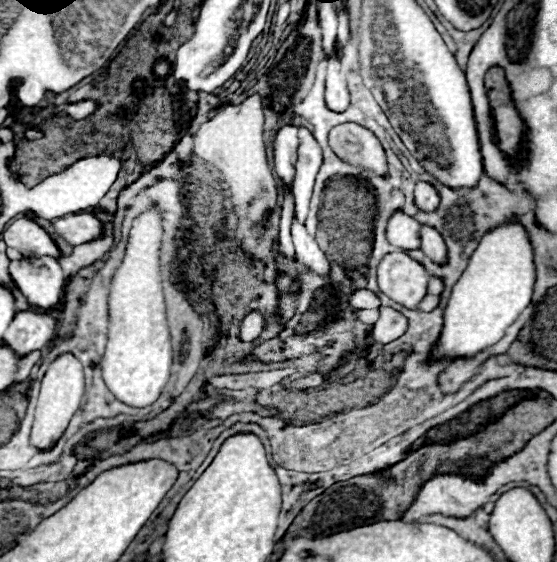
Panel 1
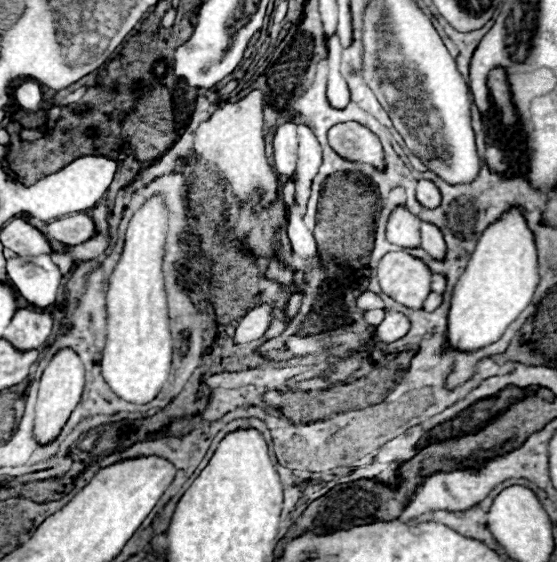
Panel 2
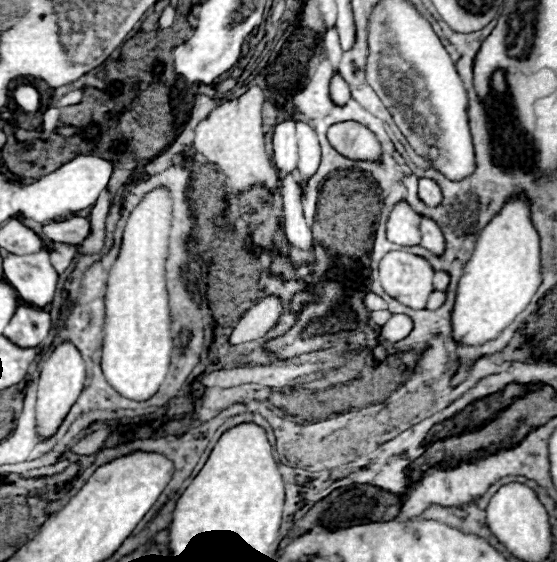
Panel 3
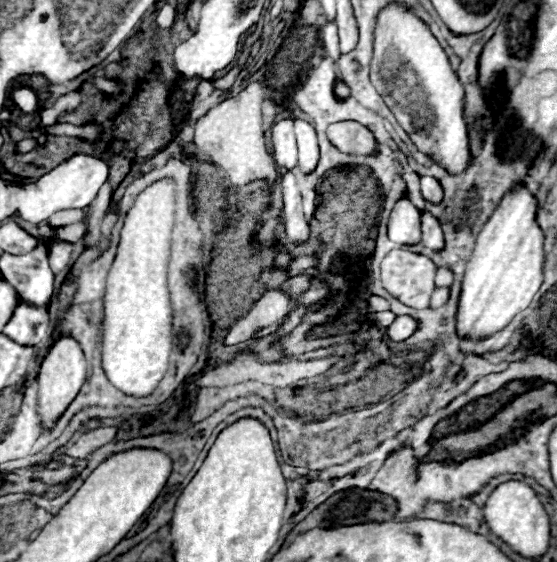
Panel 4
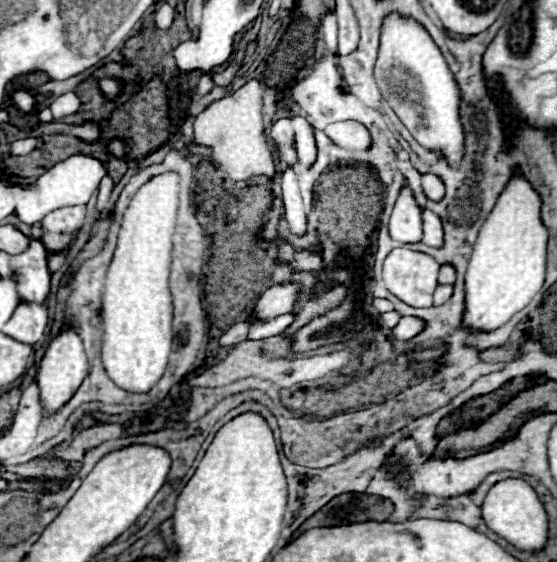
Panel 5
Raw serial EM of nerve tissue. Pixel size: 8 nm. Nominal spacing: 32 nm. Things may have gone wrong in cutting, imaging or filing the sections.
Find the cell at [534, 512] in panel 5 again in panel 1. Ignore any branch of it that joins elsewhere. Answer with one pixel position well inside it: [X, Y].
[522, 530]

